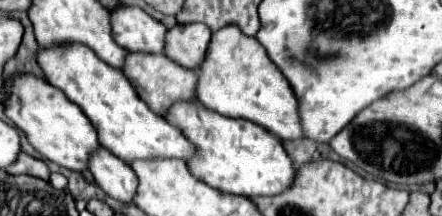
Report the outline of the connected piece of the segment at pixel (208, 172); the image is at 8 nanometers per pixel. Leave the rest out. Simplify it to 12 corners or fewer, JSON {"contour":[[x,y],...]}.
{"contour":[[200,103],[166,115],[190,171],[228,195],[274,197],[296,165],[280,139]]}

